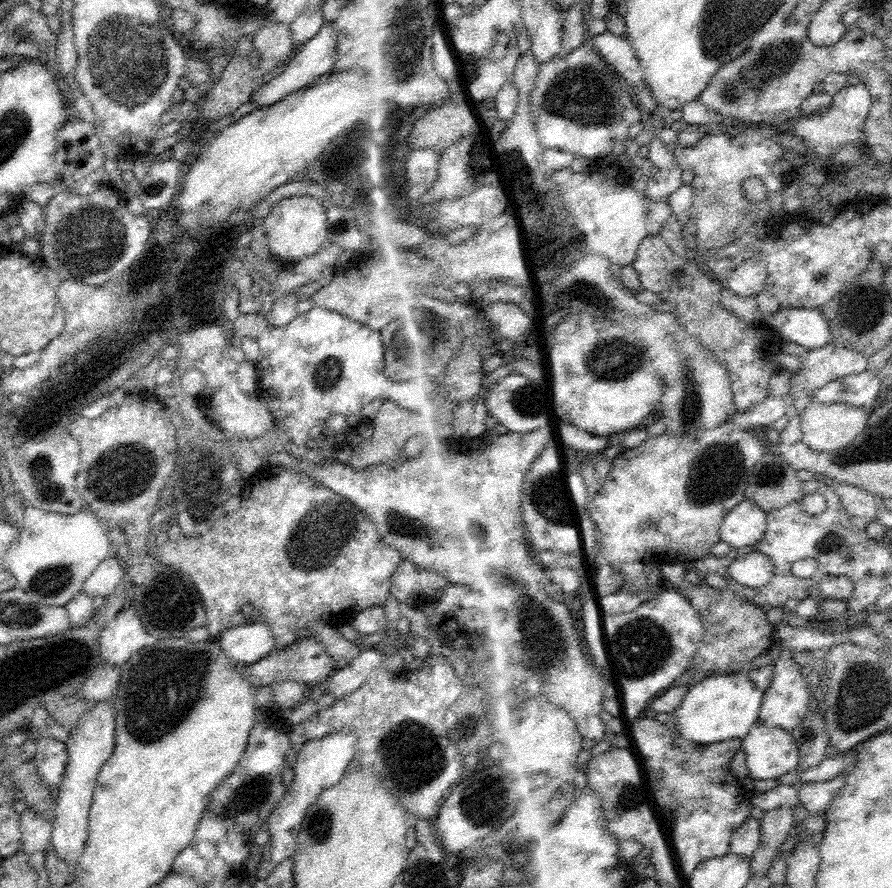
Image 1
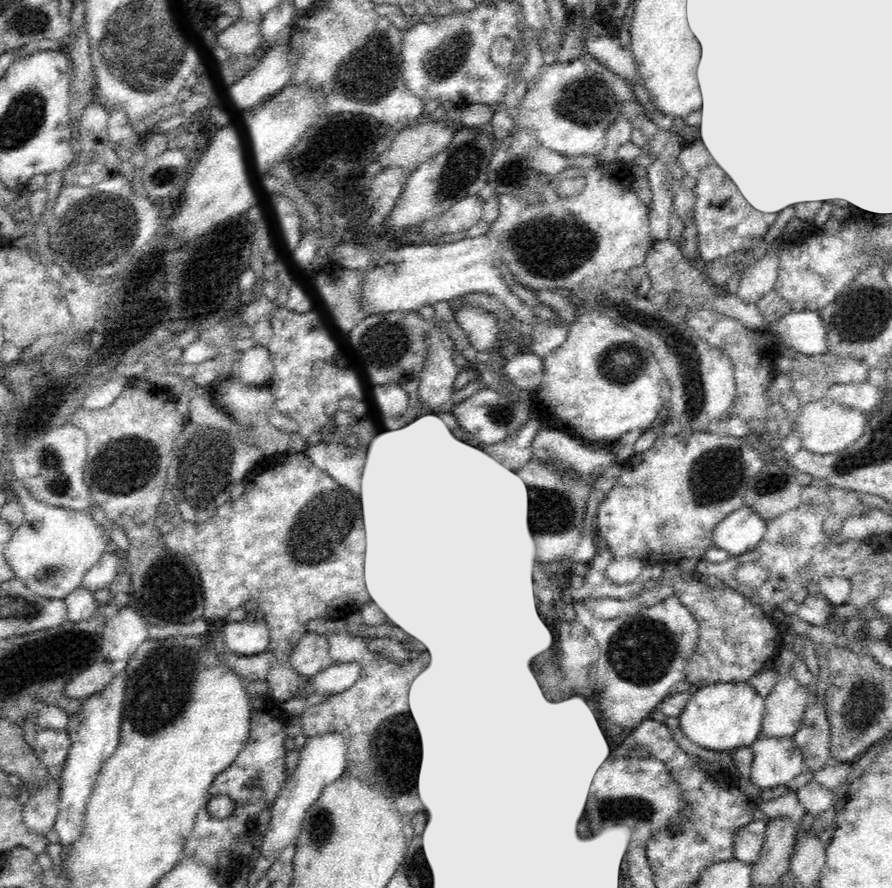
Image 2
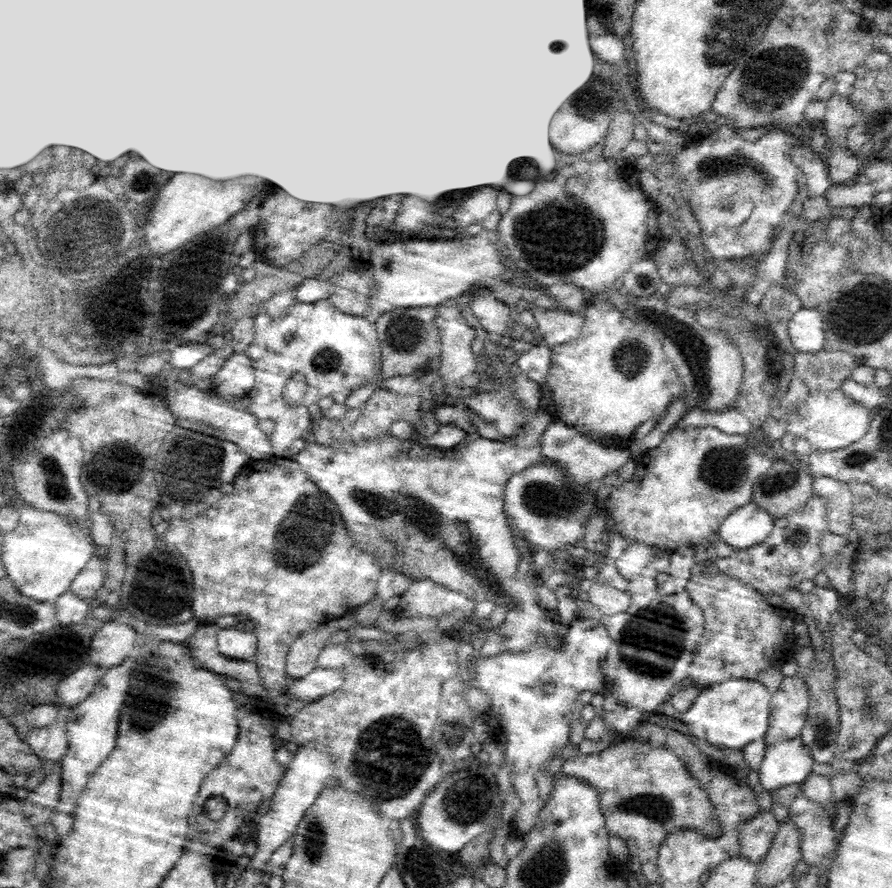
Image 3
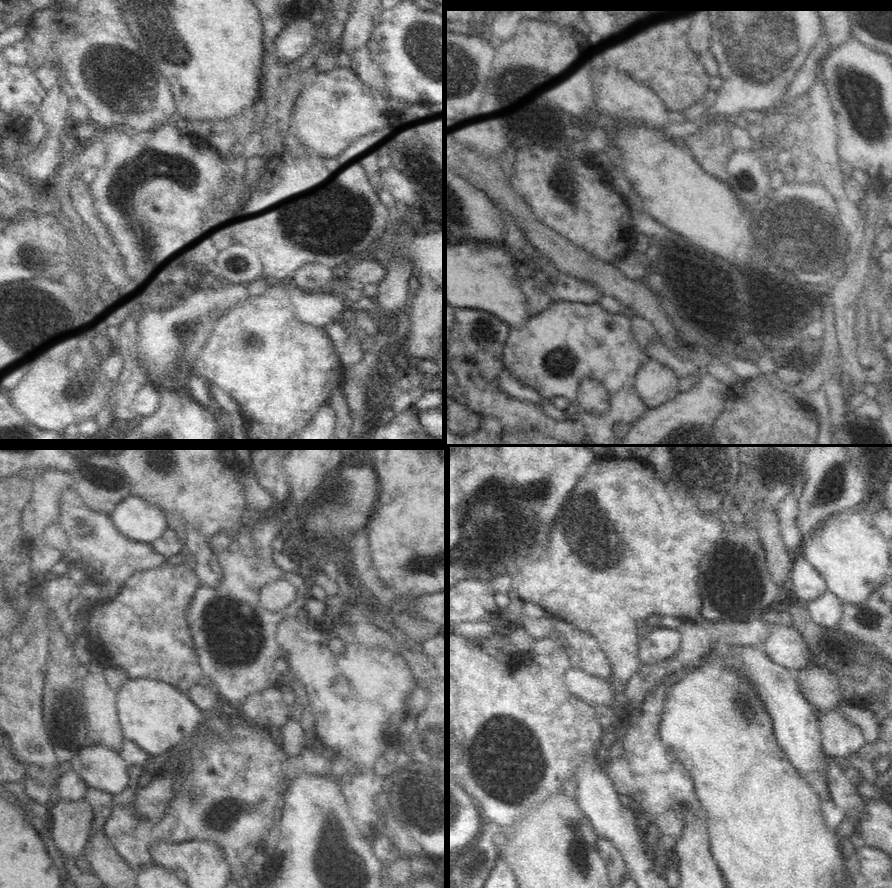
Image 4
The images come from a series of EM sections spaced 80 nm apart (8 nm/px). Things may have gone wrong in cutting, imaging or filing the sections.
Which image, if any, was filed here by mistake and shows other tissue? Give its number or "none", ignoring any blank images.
none

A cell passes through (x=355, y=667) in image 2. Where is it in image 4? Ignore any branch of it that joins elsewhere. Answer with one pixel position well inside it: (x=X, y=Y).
(x=597, y=692)

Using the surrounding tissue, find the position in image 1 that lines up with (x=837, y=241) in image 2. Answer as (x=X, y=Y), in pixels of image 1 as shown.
(x=832, y=236)

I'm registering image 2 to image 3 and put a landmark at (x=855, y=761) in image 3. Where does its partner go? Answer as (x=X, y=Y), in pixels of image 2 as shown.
(x=848, y=764)

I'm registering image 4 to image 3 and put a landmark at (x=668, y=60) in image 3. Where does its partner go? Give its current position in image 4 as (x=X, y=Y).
(x=222, y=59)

